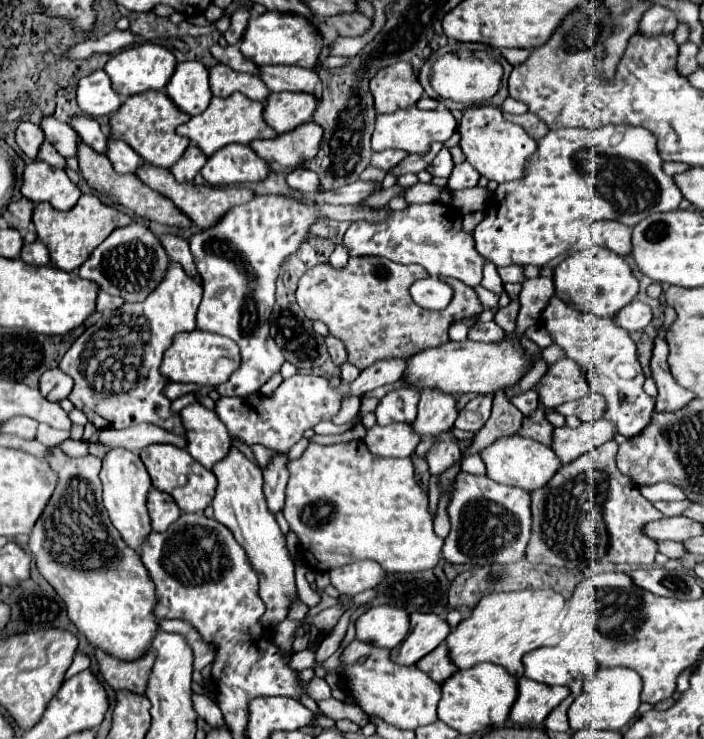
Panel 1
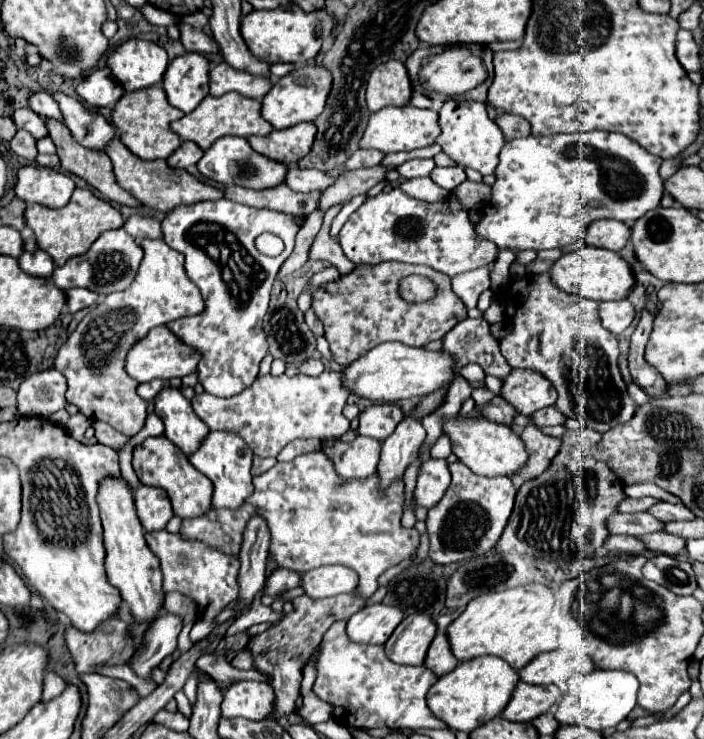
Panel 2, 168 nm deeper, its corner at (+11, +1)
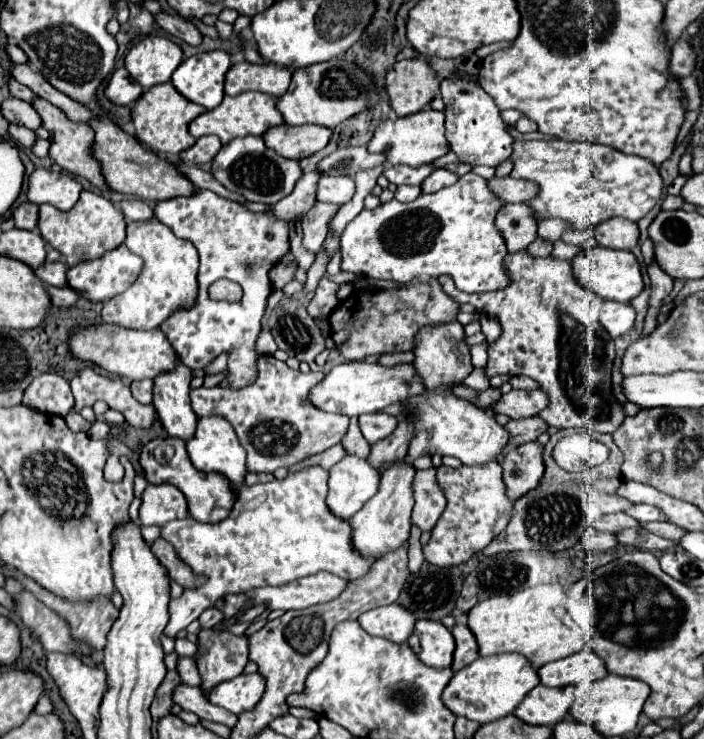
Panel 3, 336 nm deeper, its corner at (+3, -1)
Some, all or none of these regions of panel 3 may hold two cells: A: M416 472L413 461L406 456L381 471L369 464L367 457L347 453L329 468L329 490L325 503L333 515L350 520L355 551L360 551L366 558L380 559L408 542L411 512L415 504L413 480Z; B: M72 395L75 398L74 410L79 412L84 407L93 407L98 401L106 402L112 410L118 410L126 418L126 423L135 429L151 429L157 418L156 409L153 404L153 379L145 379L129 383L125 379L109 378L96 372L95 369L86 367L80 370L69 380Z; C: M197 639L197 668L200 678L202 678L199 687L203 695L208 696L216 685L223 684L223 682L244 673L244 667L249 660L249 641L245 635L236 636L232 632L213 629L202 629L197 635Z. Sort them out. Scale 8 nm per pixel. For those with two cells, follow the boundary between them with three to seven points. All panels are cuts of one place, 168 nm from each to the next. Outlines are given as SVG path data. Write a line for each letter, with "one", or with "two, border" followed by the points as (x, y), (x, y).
A: two, border (381, 471), (378, 489), (351, 519)
B: two, border (129, 383), (131, 393), (141, 403), (150, 403)
C: one

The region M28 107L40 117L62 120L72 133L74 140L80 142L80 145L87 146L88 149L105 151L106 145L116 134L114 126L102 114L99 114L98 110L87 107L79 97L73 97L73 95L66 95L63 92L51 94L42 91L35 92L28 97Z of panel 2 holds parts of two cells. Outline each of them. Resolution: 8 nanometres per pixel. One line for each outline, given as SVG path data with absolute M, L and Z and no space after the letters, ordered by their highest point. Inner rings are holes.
M39 91L30 94L30 97L28 97L28 107L36 112L36 114L39 114L40 117L52 117L62 120L61 112L56 101L47 92Z
M63 92L51 93L61 112L63 124L68 127L72 137L88 149L105 151L106 145L116 131L98 110L87 107L79 97Z

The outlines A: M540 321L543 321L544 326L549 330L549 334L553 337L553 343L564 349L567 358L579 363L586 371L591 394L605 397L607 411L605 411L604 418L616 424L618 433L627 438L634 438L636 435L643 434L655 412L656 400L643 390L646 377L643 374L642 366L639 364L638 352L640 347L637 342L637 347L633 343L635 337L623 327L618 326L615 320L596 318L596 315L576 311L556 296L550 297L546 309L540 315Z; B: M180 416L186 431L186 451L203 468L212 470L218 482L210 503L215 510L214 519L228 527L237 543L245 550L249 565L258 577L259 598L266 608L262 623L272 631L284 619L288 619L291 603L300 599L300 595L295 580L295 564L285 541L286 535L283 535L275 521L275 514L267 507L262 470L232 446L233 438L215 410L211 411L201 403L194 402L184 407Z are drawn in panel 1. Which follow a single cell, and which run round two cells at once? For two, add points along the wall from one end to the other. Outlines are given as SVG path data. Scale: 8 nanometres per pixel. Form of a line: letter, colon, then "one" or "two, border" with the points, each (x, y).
A: one
B: two, border (231, 445), (226, 456), (219, 460), (212, 467), (212, 470)

